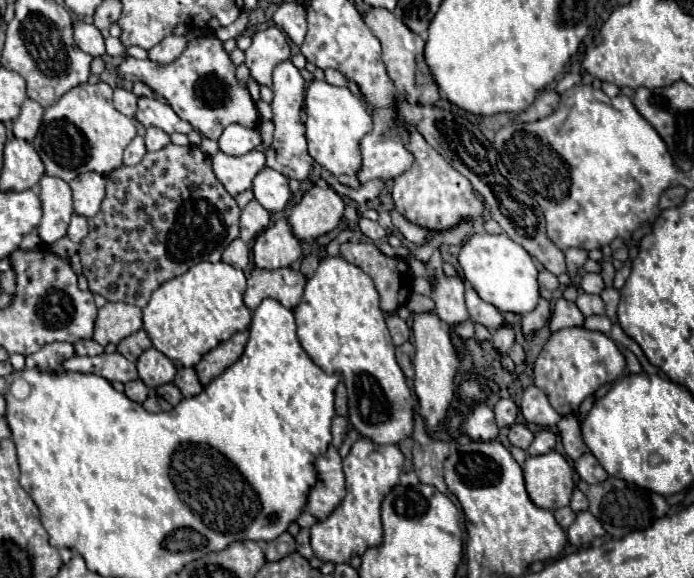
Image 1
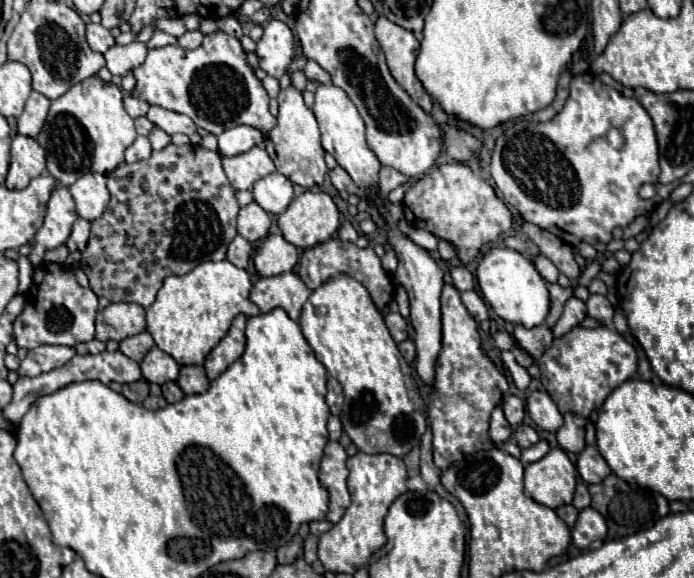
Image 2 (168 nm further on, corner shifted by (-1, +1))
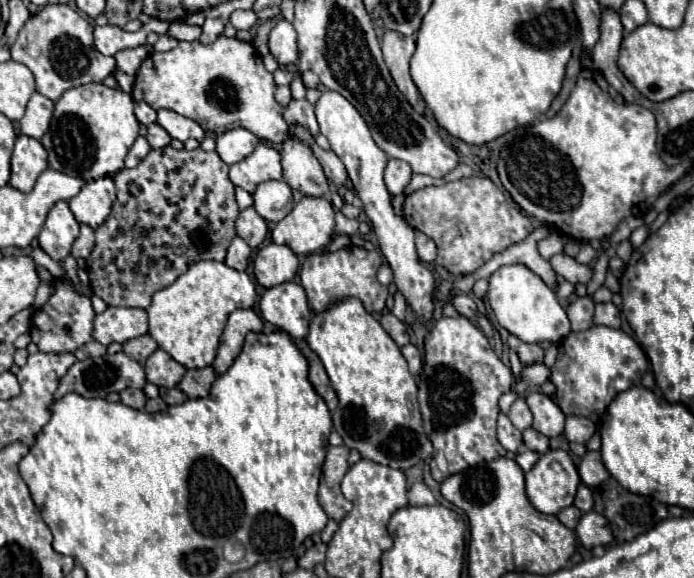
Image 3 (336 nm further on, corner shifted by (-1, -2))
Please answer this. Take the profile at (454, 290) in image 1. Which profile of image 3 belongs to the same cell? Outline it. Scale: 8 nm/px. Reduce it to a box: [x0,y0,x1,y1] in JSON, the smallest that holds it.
[419,317,513,481]

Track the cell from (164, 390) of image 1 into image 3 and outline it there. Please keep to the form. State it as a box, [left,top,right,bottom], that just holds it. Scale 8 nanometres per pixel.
[159,387,187,405]

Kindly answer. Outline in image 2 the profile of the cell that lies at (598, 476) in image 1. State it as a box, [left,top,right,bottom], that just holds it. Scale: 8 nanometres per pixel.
[577,446,611,484]

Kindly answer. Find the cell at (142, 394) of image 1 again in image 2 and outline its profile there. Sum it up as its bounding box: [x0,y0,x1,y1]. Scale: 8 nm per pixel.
[121,380,149,404]

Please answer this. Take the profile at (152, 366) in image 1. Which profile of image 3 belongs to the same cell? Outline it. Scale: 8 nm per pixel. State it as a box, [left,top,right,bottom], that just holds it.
[145,349,187,387]

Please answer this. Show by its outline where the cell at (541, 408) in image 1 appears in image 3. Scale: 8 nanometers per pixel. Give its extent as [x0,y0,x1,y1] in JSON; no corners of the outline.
[525,391,565,437]

